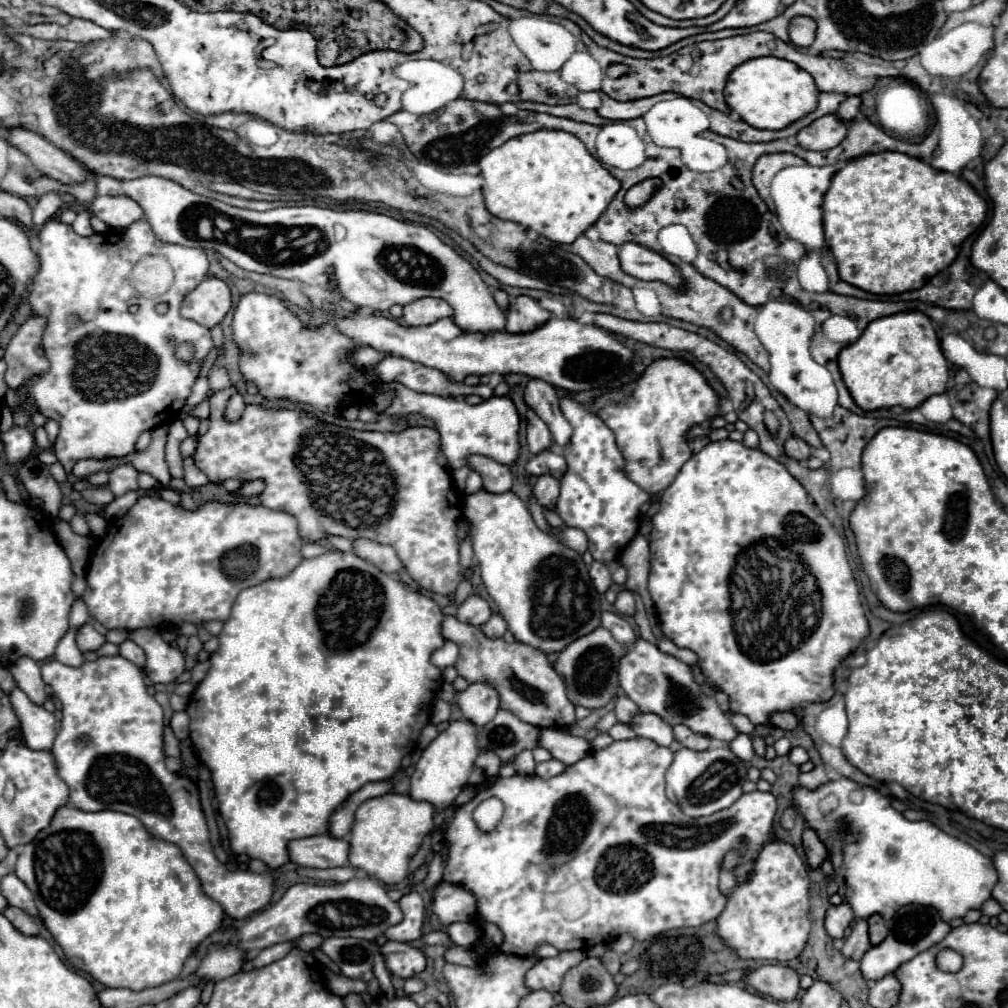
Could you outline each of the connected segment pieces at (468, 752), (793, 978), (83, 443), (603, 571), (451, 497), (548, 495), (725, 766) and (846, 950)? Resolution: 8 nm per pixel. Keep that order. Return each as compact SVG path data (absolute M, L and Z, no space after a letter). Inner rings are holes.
M466 719L452 721L448 729L442 731L418 759L414 775L410 777L410 797L414 801L428 801L436 811L450 807L458 793L466 787L476 757L476 725L470 725L470 721Z
M764 965L750 971L744 981L752 985L758 993L774 997L776 1001L790 1003L798 997L800 975L786 965Z
M50 219L40 229L40 245L36 253L40 259L40 269L32 279L30 305L32 313L48 317L42 347L50 361L50 371L26 385L28 397L34 399L44 417L60 423L60 435L56 439L54 453L66 471L70 471L80 459L126 457L132 453L142 431L152 431L160 425L166 425L162 421L174 423L180 417L180 409L200 375L202 363L214 347L208 327L202 327L196 321L180 315L184 295L200 285L208 275L208 257L204 249L182 247L156 239L148 221L136 221L126 229L126 233L94 233L90 237L78 237L70 225ZM146 255L162 255L172 261L174 283L158 297L144 297L130 283L134 265ZM158 303L168 305L164 315L156 311ZM132 305L138 305L136 315L128 311ZM184 341L190 341L196 347L196 357L192 363L180 363L174 359L174 349Z
M592 561L592 565L590 565L590 579L592 579L596 591L604 593L612 585L612 571L604 563Z
M232 387L212 393L212 397L210 397L210 427L200 437L200 441L196 445L196 451L194 451L194 461L196 461L196 465L200 465L200 471L204 471L208 481L224 483L226 479L244 479L244 481L264 479L266 481L266 489L260 495L260 503L270 507L270 509L286 509L286 513L292 513L298 519L298 523L300 523L300 533L302 533L304 539L318 541L318 539L324 539L324 535L332 533L332 535L340 535L340 537L346 537L346 539L366 537L366 539L390 545L390 547L394 547L394 551L396 551L398 559L402 561L402 565L406 567L408 575L420 587L424 587L428 591L434 591L434 593L440 593L440 595L450 595L450 593L456 591L456 587L458 587L458 583L462 579L460 577L462 567L460 567L460 557L458 557L458 543L460 541L456 537L456 527L458 527L458 521L462 517L462 505L460 505L460 493L456 493L456 485L454 485L452 473L446 471L436 461L438 451L440 451L440 433L436 429L432 429L432 427L410 427L410 429L404 429L400 433L350 431L350 429L344 429L344 427L338 427L338 425L320 423L320 421L316 421L314 417L310 417L310 415L306 415L302 411L294 411L294 409L276 411L276 409L264 409L264 407L258 407L258 405L246 405L246 411L244 411L242 419L236 421L236 423L230 423L230 421L224 419L224 407L226 407L228 399L234 393L236 393L236 389L232 389Z
M548 473L540 475L538 483L534 485L534 495L542 507L554 509L554 501L558 499L558 479Z
M682 747L674 755L674 763L666 773L666 795L686 815L702 817L730 807L742 795L744 781L746 781L746 765L730 751L730 747L706 751L692 751Z
M858 919L856 925L852 927L852 933L846 937L844 947L842 947L842 955L846 959L854 959L860 961L862 955L870 949L870 939L868 939L868 925L864 919Z

